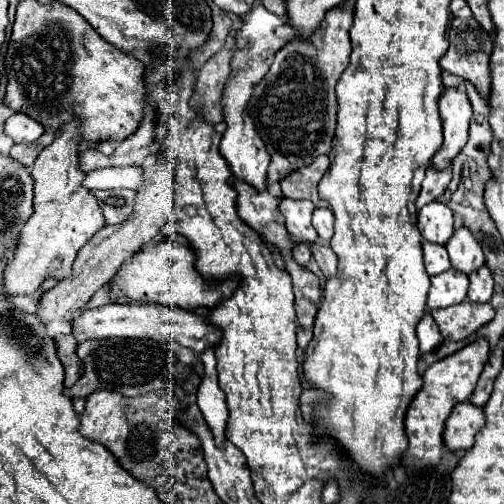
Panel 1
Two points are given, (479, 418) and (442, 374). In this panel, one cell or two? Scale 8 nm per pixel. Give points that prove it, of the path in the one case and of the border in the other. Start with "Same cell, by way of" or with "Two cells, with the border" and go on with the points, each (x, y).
Two cells, with the border (446, 450), (443, 443), (443, 429), (445, 428), (447, 417), (455, 408), (455, 405), (468, 400)

